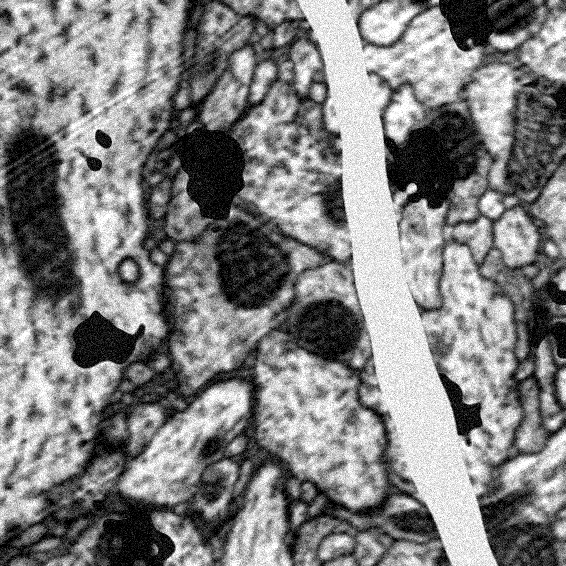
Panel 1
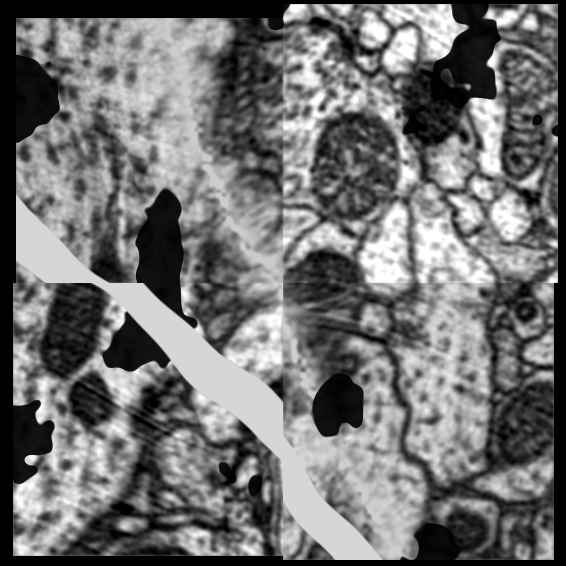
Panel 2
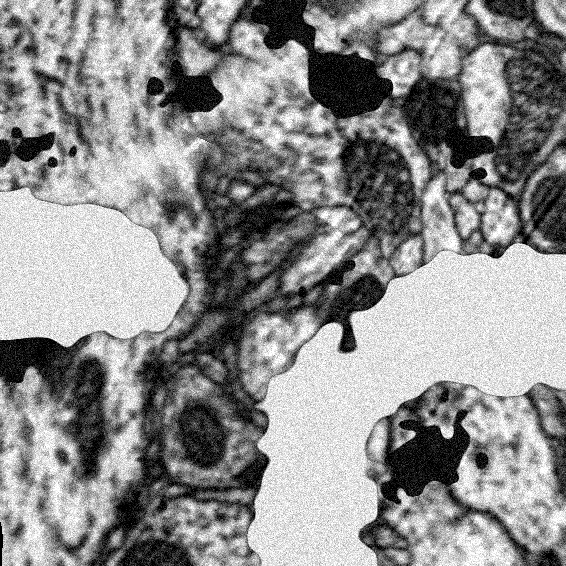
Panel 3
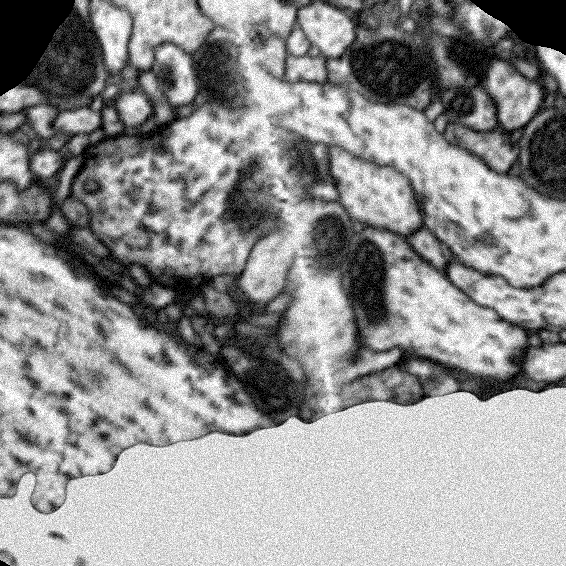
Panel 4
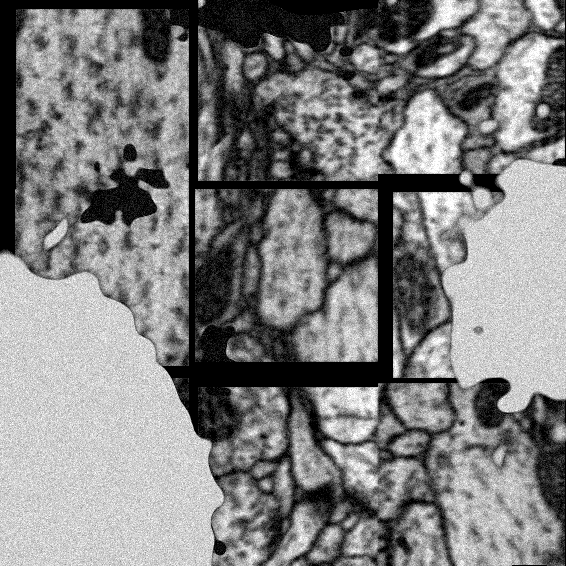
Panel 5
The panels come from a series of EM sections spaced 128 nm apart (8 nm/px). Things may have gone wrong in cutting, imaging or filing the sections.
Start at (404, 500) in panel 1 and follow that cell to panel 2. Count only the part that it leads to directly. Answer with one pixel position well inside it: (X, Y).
(534, 419)

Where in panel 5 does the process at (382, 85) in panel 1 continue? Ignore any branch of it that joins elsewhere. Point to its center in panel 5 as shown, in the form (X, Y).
(366, 57)

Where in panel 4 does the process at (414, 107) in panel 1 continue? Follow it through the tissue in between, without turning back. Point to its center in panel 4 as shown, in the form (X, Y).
(173, 66)

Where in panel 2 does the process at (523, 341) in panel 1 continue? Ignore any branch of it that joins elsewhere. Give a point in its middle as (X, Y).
(517, 264)

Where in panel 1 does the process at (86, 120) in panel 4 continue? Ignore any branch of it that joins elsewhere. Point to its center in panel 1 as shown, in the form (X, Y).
(306, 60)

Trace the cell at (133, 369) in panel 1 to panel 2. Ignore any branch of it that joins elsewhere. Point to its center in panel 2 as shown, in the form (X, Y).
(188, 416)

